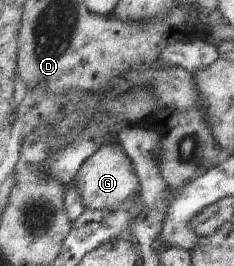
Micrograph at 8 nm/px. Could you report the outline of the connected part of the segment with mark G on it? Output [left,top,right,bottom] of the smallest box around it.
[67,142,142,212]

